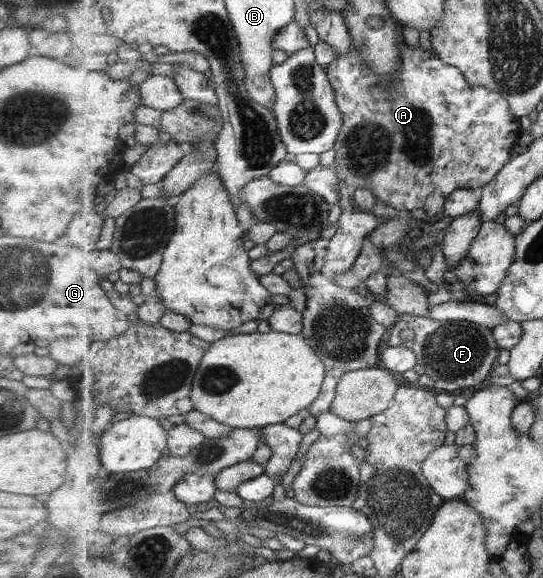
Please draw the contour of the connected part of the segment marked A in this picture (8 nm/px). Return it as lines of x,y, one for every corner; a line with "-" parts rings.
401,38
401,55
402,66
391,78
374,74
373,69
369,67
368,60
361,56
361,52
357,46
353,44
353,48
348,54
336,56
328,65
327,72
329,73
329,81
334,87
335,96
337,97
338,106
341,108
344,123
342,125
341,135
338,137
334,151
336,152
336,172
340,179
344,179
350,186
356,188
369,188
378,198
381,205
389,205
399,212
407,212
410,210
420,209
425,211
430,218
440,217
445,208
445,204
449,196
458,189
475,189
481,191
481,188
490,184
491,180
500,172
512,159
511,150
518,144
518,136
522,128
520,127
520,118
517,117
509,105
509,100
499,92
486,87
472,85
466,80
461,69
454,65
446,64
433,47
425,50
418,45
417,48
410,48

